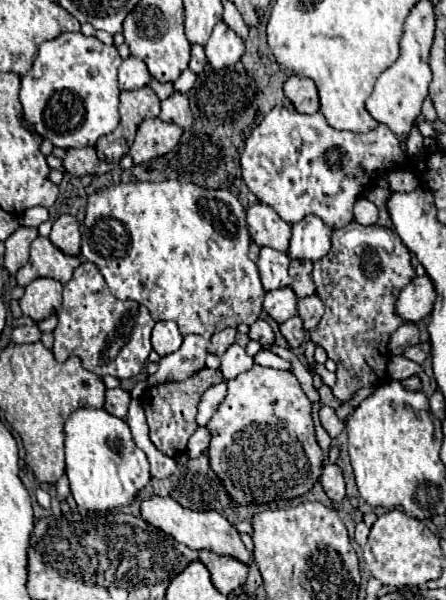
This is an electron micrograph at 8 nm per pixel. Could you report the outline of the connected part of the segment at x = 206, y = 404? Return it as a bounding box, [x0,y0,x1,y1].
[196,380,226,426]

